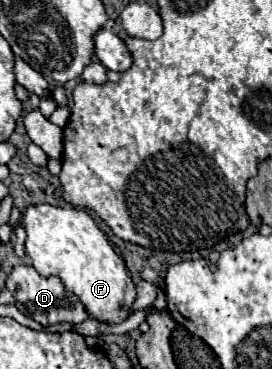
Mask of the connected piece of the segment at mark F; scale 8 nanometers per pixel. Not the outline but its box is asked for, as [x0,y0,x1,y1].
[21,204,135,324]

